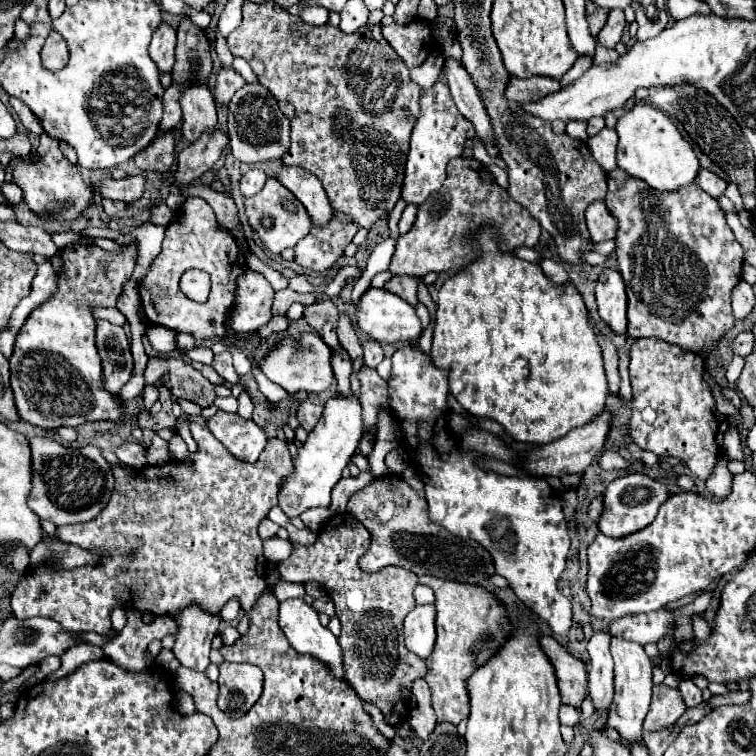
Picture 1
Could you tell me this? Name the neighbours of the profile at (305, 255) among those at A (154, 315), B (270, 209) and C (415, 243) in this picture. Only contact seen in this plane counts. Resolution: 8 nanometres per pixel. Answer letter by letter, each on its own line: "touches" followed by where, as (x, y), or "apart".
A: apart
B: touches (303, 236)
C: apart

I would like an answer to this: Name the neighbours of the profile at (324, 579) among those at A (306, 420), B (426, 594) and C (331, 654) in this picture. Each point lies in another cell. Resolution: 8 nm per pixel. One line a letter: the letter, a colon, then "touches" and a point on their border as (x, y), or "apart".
A: apart
B: touches (413, 594)
C: touches (341, 657)

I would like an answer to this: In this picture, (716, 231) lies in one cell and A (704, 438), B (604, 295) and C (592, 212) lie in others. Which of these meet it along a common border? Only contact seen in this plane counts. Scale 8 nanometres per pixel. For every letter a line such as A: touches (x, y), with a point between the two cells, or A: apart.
A: touches (672, 344)
B: touches (626, 300)
C: touches (612, 216)

